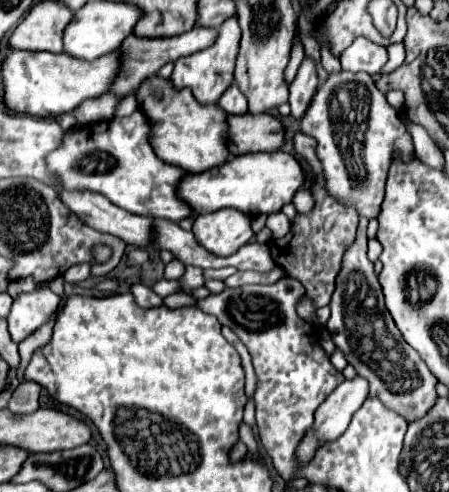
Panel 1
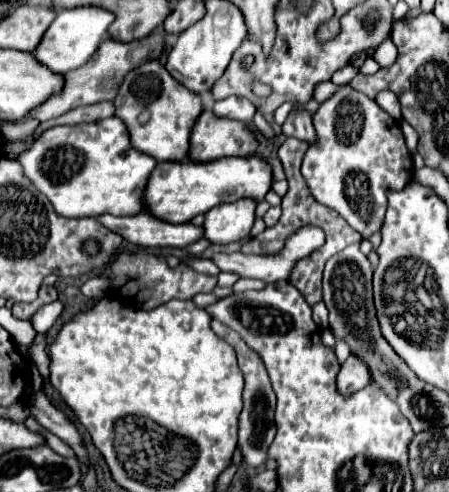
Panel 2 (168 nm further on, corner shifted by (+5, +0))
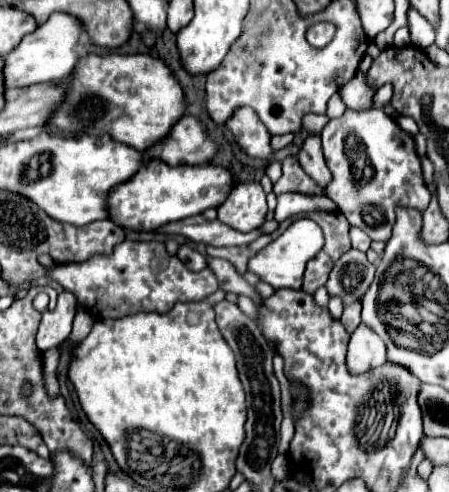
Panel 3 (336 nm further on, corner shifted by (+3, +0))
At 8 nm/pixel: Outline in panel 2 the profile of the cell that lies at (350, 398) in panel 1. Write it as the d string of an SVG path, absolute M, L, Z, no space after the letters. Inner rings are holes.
M349 356L347 362L341 366L339 376L337 376L337 390L343 396L351 396L359 392L365 384L371 382L371 374L365 366L365 362L357 360L357 356Z

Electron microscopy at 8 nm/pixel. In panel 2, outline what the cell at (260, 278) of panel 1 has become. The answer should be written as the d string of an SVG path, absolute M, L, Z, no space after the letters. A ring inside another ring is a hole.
M239 278L239 280L235 282L235 286L233 286L235 292L243 292L243 290L261 290L261 288L265 288L265 282L261 282L261 280L247 280L247 278Z

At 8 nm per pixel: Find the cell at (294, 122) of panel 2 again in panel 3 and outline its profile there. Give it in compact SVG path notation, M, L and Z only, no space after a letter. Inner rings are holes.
M311 136L305 140L305 144L299 152L299 164L305 170L305 174L311 176L323 190L327 188L327 184L331 182L331 172L325 164L319 136Z

